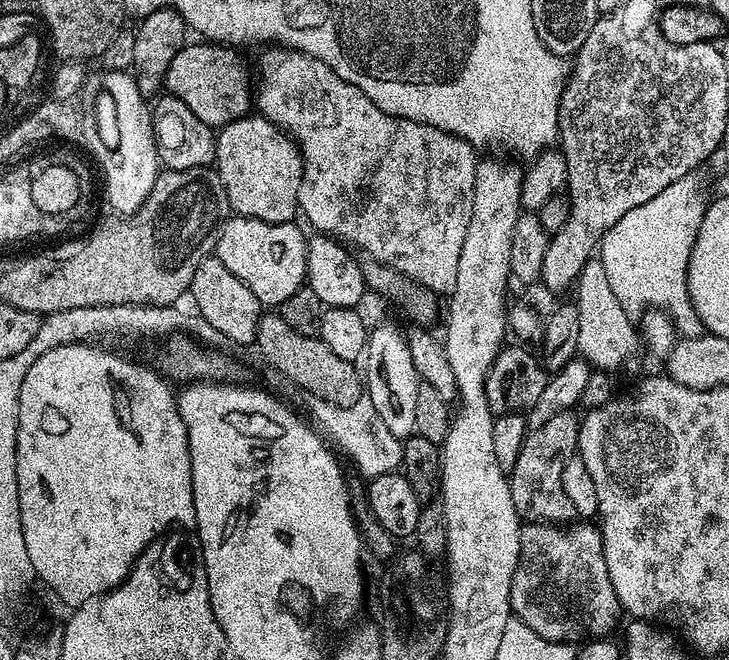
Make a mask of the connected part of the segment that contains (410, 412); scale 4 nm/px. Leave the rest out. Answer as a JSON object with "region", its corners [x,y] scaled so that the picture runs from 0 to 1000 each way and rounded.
{"region":[[[521,491],[505,505],[505,526],[497,545],[497,564],[502,571],[502,597],[519,621],[519,633],[550,670],[571,659],[568,639],[571,598],[579,580],[573,561],[568,561],[568,542],[562,542],[562,524],[556,498],[543,491]]]}

